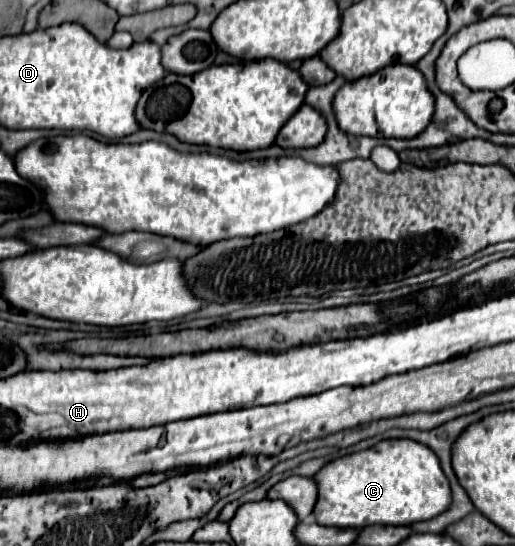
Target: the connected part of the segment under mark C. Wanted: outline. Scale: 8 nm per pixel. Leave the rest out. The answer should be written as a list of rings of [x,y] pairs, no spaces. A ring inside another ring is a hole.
[[[381,440],[373,448],[327,462],[315,476],[317,502],[313,514],[321,526],[363,528],[371,524],[409,526],[449,508],[449,482],[437,456],[413,440]]]

